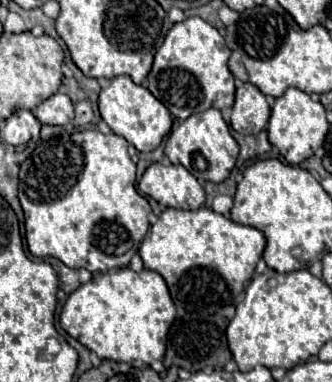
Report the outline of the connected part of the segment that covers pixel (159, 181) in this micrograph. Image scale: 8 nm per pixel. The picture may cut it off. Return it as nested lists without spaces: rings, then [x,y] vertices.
[[[151,163],[139,181],[139,191],[163,207],[199,209],[205,203],[201,183],[183,165]]]

